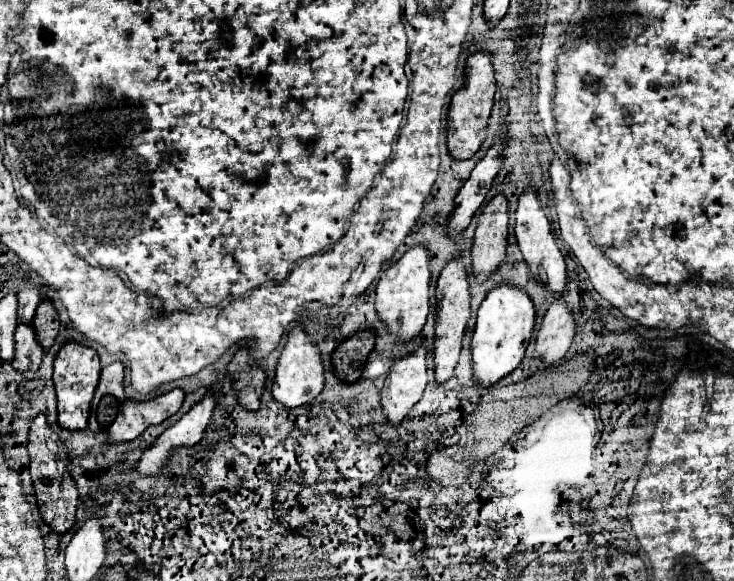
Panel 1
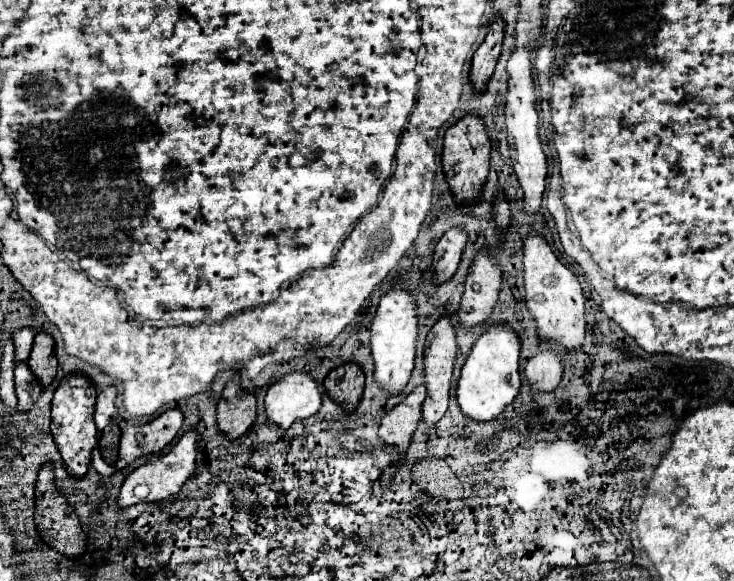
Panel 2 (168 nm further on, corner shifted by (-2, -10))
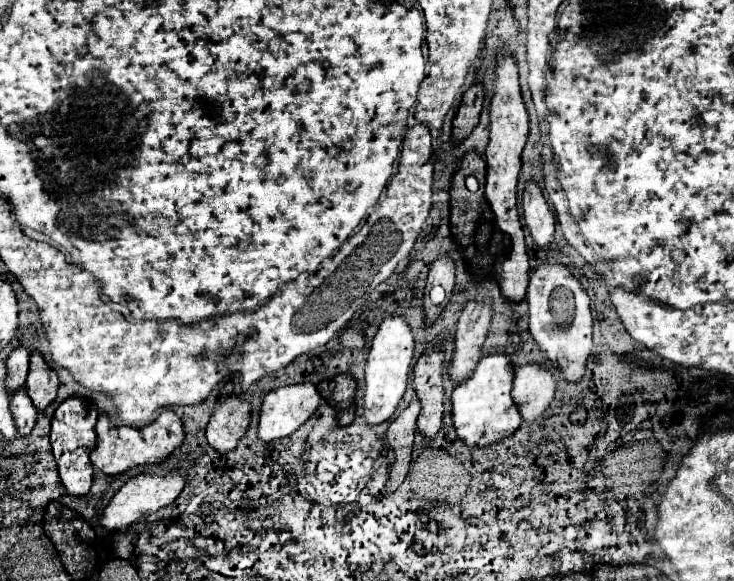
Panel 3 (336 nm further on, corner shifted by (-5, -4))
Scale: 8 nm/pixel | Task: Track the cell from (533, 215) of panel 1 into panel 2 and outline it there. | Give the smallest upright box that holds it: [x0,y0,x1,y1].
[524,236,586,352]

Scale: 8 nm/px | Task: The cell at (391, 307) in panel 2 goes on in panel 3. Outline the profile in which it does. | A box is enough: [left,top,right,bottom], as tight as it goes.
[365,314,413,426]

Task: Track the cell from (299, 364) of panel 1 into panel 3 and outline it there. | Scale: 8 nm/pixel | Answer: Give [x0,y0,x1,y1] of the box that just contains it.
[259,382,321,442]

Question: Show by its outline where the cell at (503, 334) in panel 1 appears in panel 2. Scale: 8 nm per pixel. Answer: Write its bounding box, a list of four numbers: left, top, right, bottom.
[456,324,522,422]

